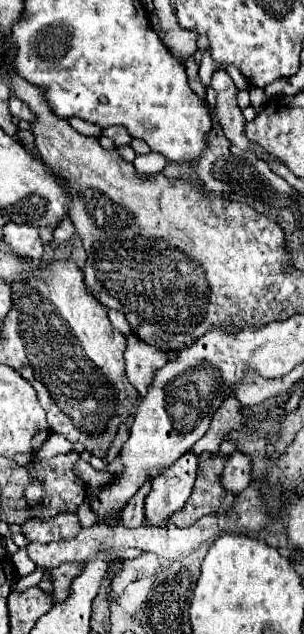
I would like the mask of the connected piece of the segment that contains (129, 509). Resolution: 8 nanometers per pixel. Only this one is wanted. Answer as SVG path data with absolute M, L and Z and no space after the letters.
M150 480L148 484L144 484L144 488L140 488L140 492L136 492L136 496L132 496L132 500L128 500L128 504L124 504L122 508L122 522L128 528L136 528L142 526L144 522L144 498L150 492Z

